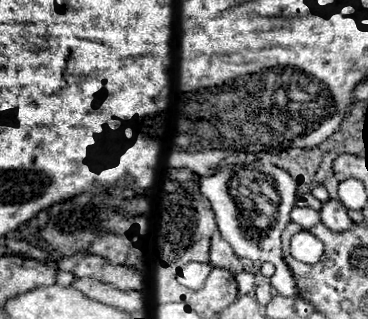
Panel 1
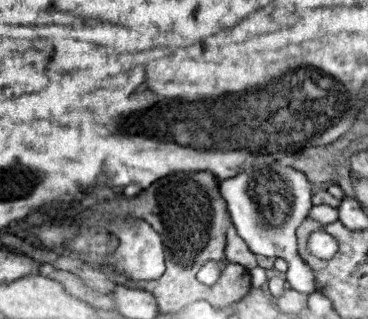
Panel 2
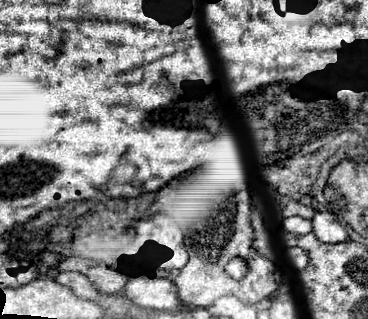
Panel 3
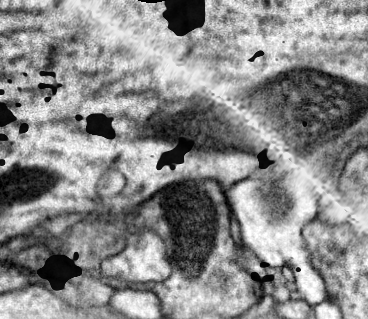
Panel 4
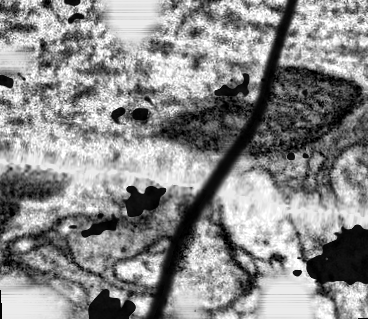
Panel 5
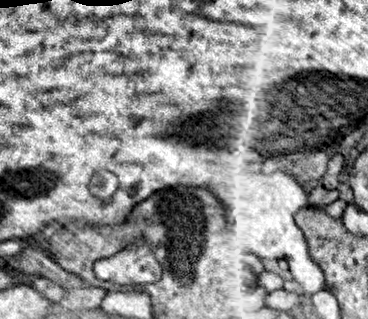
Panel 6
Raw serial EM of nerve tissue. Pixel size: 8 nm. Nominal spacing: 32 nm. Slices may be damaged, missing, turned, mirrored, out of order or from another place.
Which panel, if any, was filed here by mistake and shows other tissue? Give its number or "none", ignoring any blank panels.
none

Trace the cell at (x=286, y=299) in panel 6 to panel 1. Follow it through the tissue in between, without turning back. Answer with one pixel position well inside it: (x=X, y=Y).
(x=281, y=307)

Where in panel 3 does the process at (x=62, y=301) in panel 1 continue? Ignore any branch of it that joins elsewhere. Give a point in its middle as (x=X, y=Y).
(x=42, y=304)

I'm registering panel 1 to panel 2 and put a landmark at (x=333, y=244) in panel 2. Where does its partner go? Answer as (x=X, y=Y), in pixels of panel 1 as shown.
(x=317, y=247)

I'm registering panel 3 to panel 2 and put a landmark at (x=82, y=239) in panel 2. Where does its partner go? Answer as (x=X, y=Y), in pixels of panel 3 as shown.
(x=94, y=236)

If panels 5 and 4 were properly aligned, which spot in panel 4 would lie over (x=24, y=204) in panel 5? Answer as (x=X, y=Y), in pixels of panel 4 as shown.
(x=16, y=205)

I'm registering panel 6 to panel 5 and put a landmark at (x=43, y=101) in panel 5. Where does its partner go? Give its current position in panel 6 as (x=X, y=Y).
(x=42, y=104)

